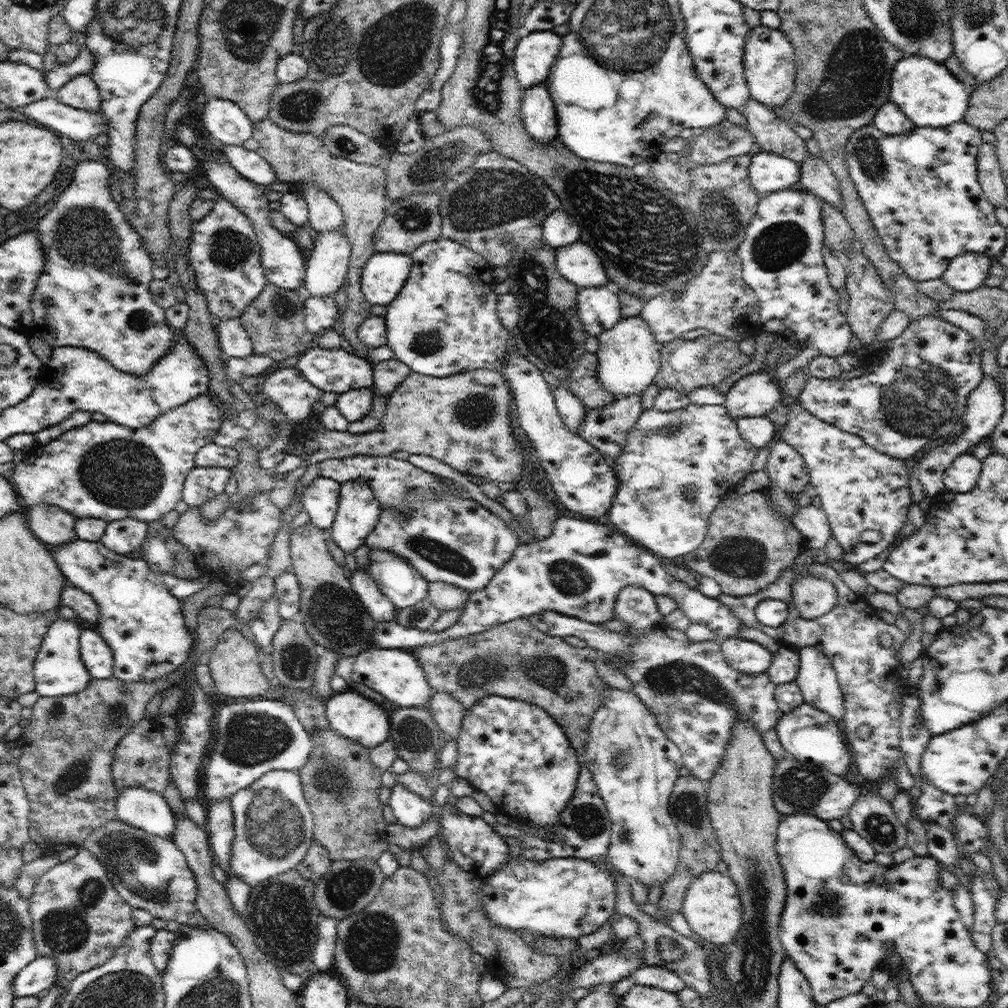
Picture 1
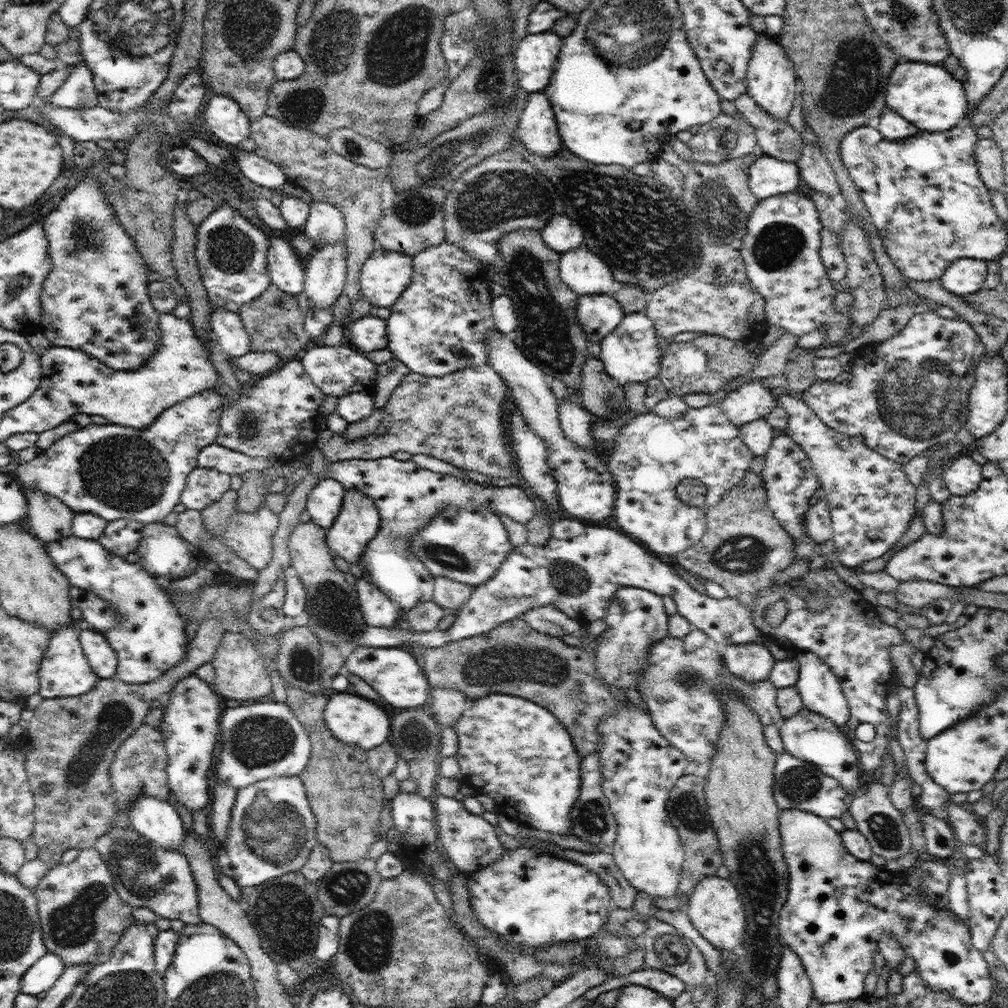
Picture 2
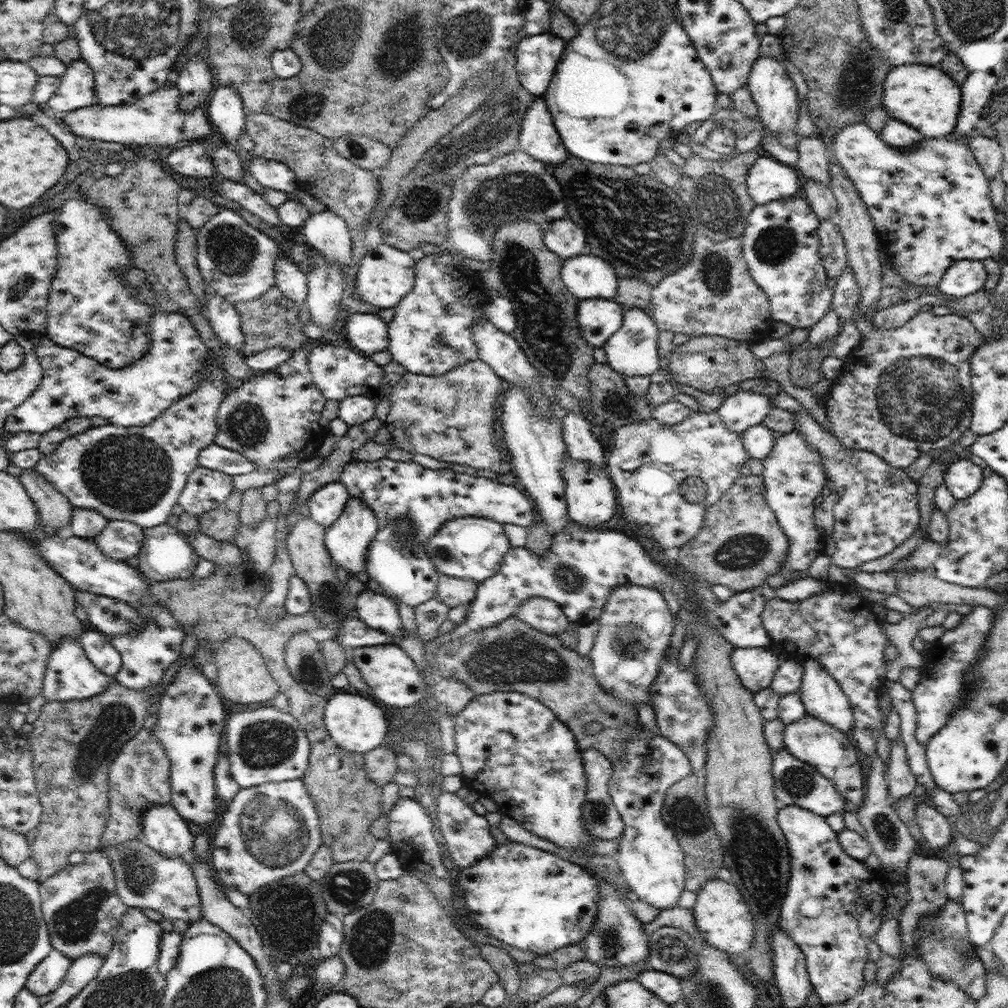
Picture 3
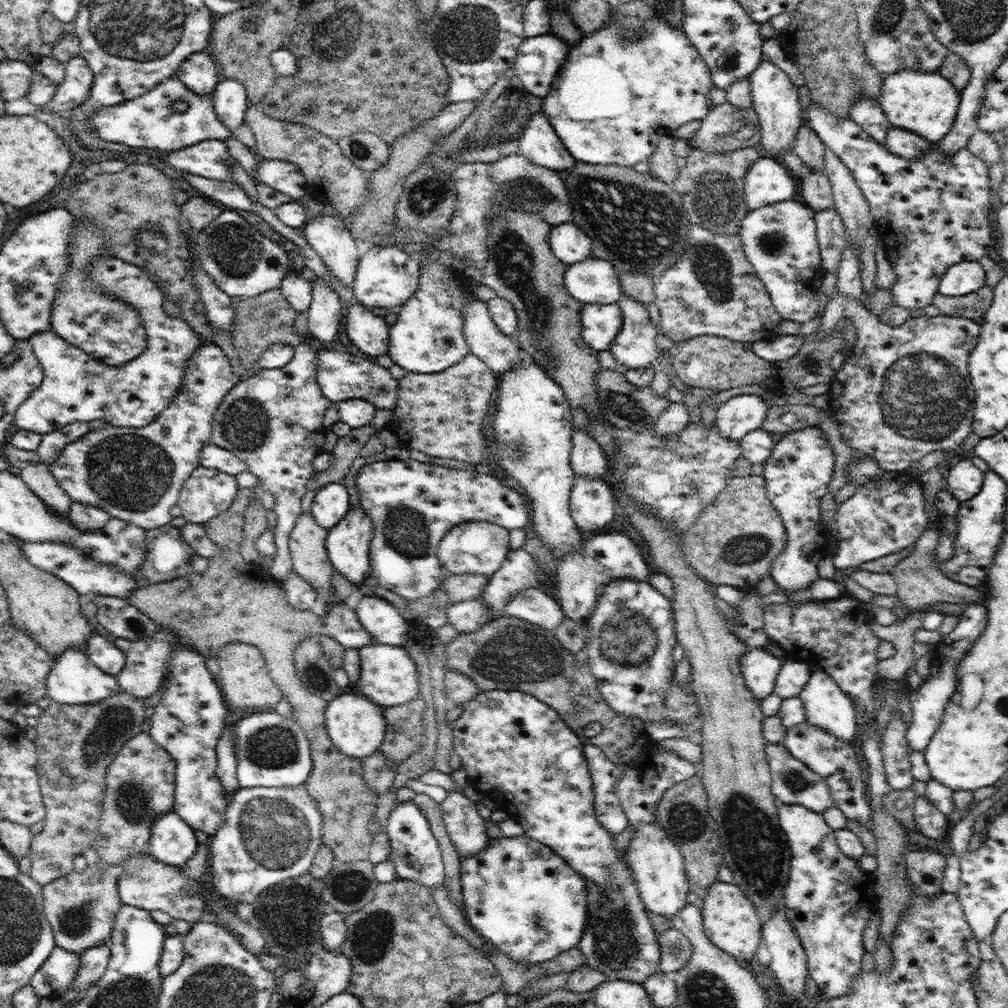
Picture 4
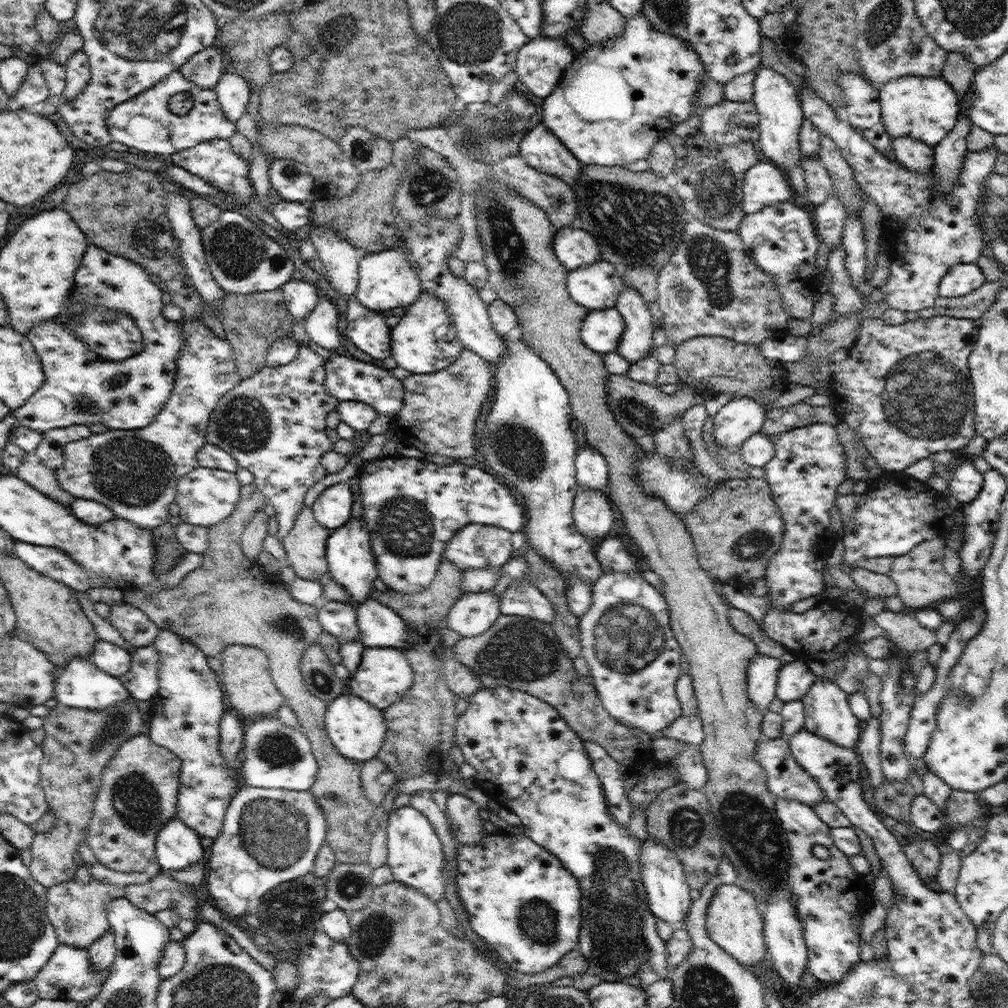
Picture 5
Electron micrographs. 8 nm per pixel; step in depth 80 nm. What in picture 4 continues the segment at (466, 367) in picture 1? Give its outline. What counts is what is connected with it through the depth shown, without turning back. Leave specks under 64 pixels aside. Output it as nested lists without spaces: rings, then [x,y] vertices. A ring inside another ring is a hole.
[[[433,261],[421,265],[418,290],[398,309],[396,323],[389,326],[387,355],[408,373],[437,373],[454,367],[470,346],[464,337],[463,306],[465,298],[474,288],[463,273],[450,272],[447,267]]]

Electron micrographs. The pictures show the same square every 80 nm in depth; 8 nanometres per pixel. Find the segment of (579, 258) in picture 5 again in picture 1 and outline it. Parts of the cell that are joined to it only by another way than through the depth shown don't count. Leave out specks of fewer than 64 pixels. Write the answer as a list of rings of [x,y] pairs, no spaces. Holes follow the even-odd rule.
[[[564,210],[551,212],[543,222],[543,241],[553,249],[569,246],[580,240],[578,223]]]

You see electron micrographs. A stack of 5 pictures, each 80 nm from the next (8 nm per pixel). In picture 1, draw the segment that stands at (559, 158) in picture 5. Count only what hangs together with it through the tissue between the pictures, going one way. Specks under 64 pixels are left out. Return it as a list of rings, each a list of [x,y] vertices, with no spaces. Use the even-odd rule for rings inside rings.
[[[546,81],[524,90],[521,114],[526,132],[537,142],[548,144],[558,136],[557,115]]]

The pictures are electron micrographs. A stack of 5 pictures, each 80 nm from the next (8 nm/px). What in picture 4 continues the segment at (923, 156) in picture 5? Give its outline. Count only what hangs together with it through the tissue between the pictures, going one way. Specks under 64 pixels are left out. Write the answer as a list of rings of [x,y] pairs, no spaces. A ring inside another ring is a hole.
[[[891,126],[885,137],[885,147],[906,160],[915,160],[915,158],[920,158],[926,154],[931,149],[932,144],[922,136],[905,128]]]

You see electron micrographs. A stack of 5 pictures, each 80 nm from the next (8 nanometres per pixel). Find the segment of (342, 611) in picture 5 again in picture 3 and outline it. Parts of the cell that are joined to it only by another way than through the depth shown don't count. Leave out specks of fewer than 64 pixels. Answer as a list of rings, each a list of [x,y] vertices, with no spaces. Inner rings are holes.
[[[355,615],[346,617],[341,622],[337,632],[337,640],[346,646],[358,648],[362,646],[376,646],[381,644],[397,644],[394,638],[389,637],[385,631],[370,628],[362,619]]]

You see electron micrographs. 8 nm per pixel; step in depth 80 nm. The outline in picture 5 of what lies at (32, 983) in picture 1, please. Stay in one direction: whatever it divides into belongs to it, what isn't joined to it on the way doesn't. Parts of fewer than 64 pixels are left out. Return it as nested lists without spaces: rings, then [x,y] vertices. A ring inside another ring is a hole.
[[[58,946],[58,949],[50,957],[50,960],[41,968],[41,971],[33,978],[39,990],[39,998],[50,1000],[72,999],[81,1005],[92,1000],[100,991],[103,982],[108,978],[108,971],[97,971],[92,965],[92,961],[86,948],[74,948],[74,946]]]

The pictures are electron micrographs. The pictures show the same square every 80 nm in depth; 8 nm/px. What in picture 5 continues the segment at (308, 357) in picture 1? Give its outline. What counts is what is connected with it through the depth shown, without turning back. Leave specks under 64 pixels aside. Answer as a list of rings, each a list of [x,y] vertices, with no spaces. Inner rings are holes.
[[[344,351],[333,353],[324,364],[324,388],[330,396],[338,401],[354,400],[364,402],[378,412],[390,417],[395,426],[397,415],[402,410],[404,403],[404,386],[386,368],[379,368],[375,363],[362,362],[350,357]]]

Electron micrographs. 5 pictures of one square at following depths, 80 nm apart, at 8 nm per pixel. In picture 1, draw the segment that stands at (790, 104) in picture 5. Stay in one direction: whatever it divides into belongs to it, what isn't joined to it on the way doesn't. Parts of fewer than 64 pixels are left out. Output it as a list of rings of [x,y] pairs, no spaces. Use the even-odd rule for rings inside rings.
[[[756,26],[750,29],[744,45],[745,79],[750,97],[765,104],[769,109],[779,110],[795,89],[796,74],[795,48],[779,29]]]

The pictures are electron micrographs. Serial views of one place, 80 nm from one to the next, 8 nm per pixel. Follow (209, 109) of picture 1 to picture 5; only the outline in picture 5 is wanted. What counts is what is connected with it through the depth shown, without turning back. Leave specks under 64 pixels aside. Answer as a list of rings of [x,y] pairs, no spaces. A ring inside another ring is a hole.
[[[228,70],[224,71],[213,89],[222,107],[222,114],[236,124],[249,105],[251,91],[249,82],[236,71]]]

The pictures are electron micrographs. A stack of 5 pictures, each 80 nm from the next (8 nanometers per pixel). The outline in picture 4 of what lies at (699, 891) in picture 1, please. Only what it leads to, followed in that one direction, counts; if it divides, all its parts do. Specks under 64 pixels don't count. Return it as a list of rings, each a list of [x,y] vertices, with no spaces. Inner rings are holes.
[[[716,881],[708,892],[700,898],[704,934],[720,950],[739,958],[741,962],[756,960],[756,951],[760,946],[760,931],[763,924],[751,900],[734,883]]]

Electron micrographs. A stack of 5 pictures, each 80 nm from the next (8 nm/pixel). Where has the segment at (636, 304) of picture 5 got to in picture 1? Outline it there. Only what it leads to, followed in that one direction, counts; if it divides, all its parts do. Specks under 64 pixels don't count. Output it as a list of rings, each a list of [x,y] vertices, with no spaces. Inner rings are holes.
[[[632,316],[630,318],[621,318],[620,321],[599,338],[598,351],[598,380],[604,386],[604,390],[614,396],[615,399],[626,398],[626,396],[634,396],[634,394],[643,394],[649,386],[655,384],[657,373],[661,368],[662,343],[656,342],[656,338],[650,332],[650,326],[640,316]]]

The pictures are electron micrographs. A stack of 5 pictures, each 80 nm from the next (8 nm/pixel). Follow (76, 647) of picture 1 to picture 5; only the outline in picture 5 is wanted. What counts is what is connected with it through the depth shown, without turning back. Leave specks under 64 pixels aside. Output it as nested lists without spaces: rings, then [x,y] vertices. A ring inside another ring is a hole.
[[[81,656],[70,659],[66,666],[58,666],[59,673],[54,681],[54,698],[66,706],[74,708],[87,708],[88,710],[102,710],[121,702],[131,701],[130,692],[122,684],[119,677],[112,676],[98,668],[91,659]]]

